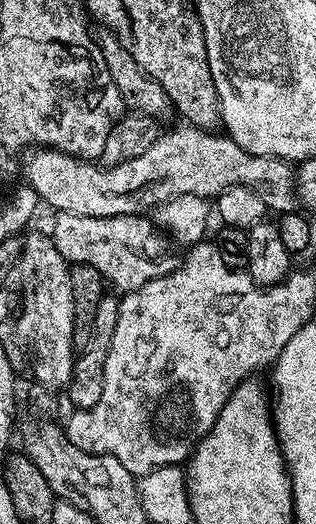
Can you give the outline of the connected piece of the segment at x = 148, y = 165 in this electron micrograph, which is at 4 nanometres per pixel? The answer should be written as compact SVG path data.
M182 127L158 135L145 154L107 167L58 152L56 148L40 147L23 164L26 187L33 189L44 205L55 208L56 213L85 214L93 218L137 216L175 196L214 198L229 186L251 188L272 213L296 211L295 168L288 161L249 154L249 150L237 146L230 136L215 130Z

